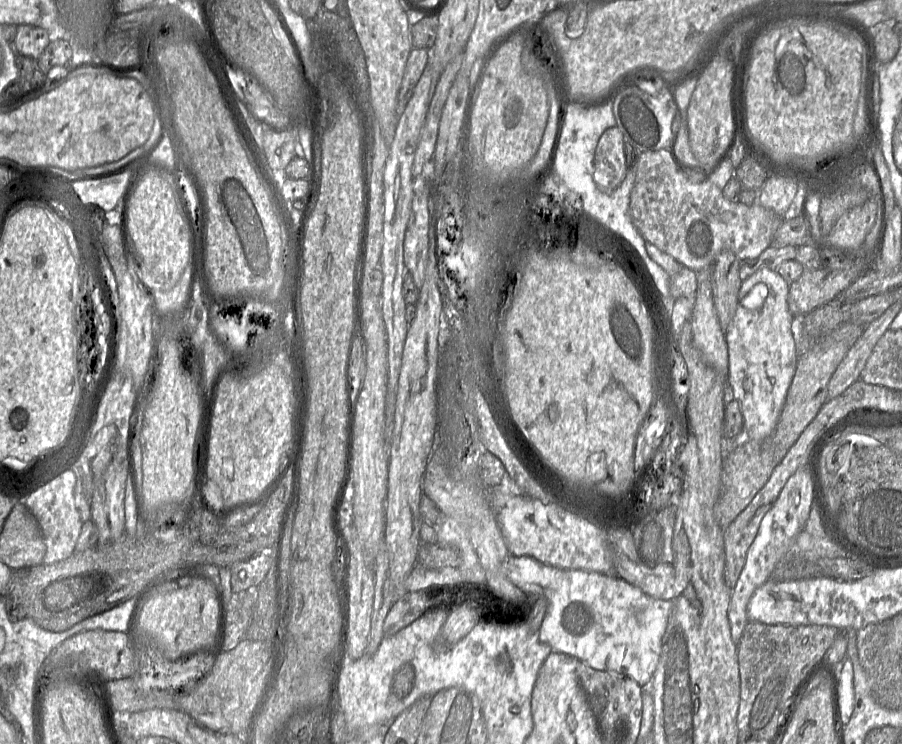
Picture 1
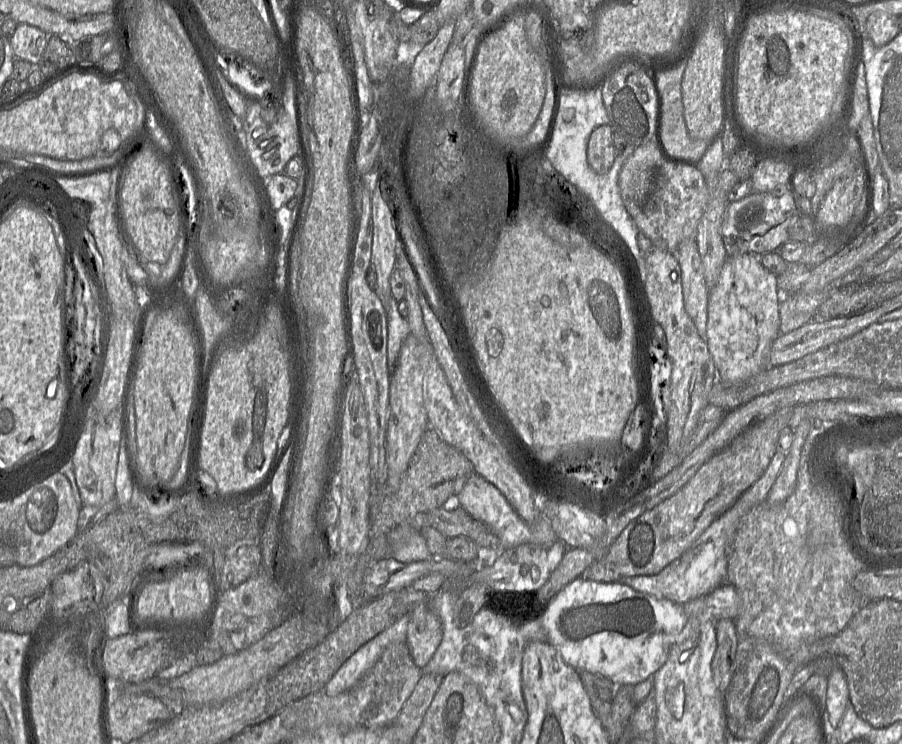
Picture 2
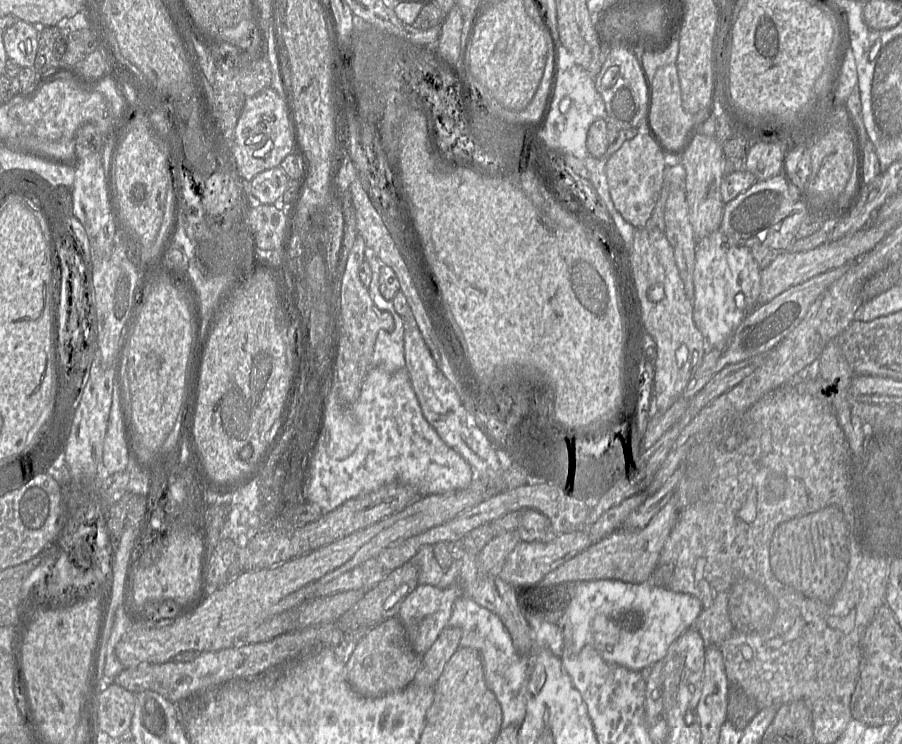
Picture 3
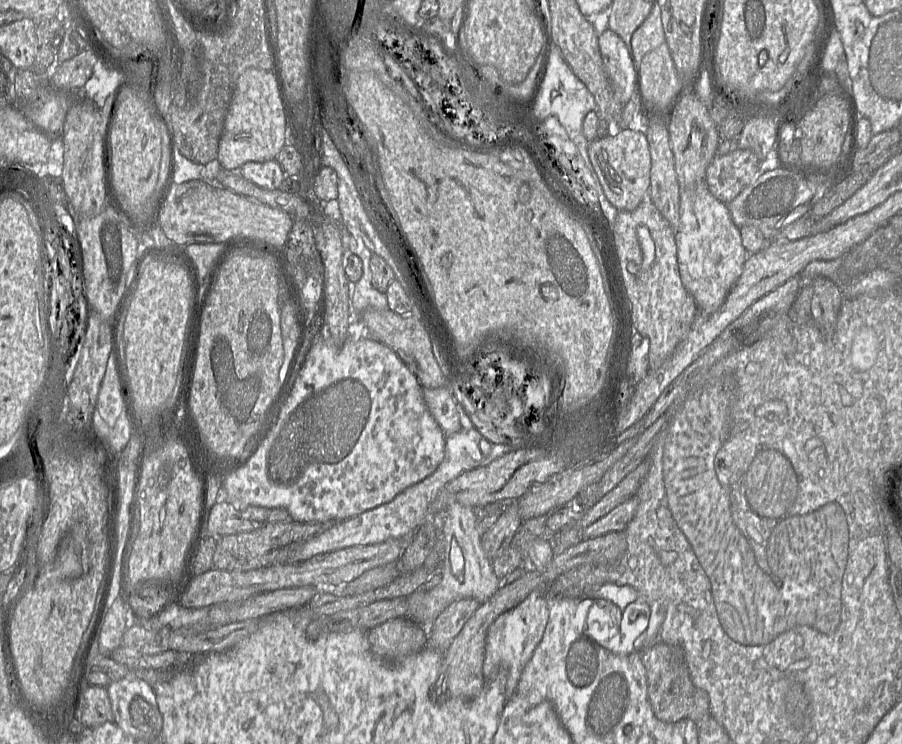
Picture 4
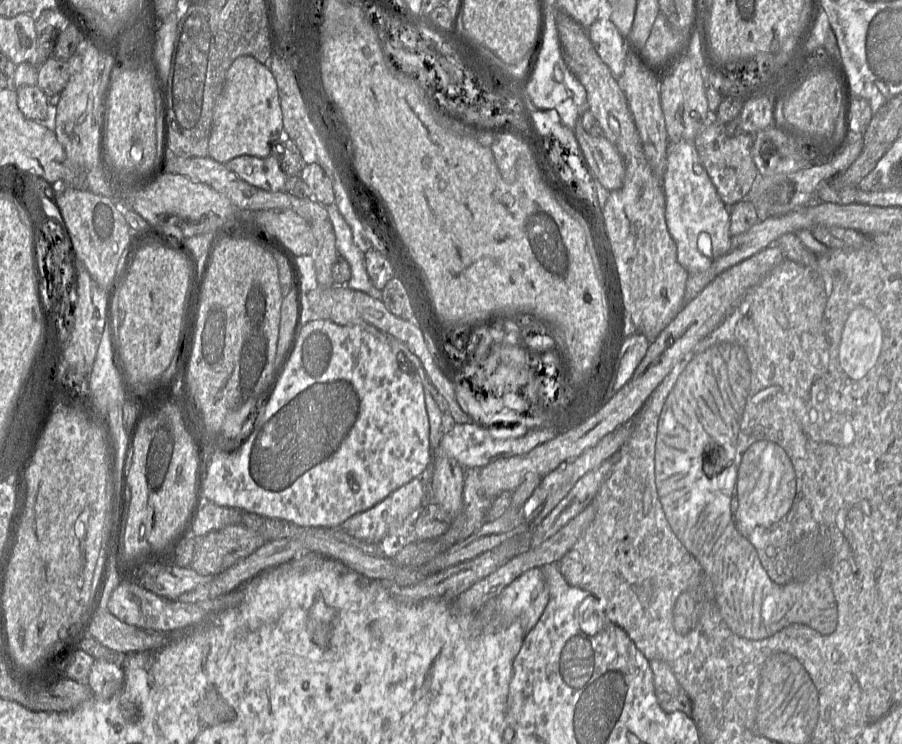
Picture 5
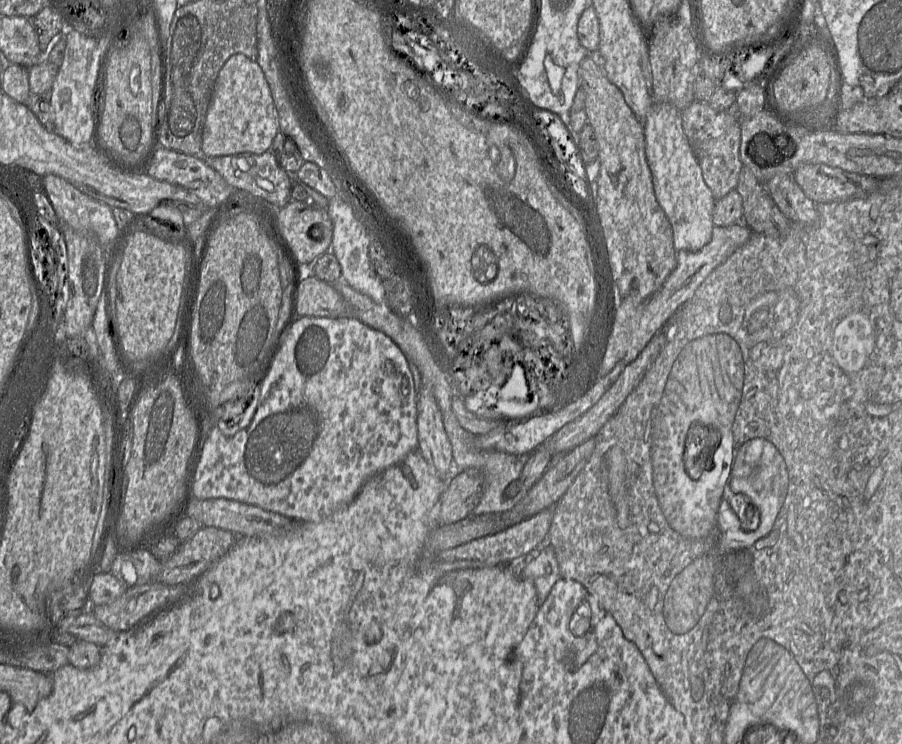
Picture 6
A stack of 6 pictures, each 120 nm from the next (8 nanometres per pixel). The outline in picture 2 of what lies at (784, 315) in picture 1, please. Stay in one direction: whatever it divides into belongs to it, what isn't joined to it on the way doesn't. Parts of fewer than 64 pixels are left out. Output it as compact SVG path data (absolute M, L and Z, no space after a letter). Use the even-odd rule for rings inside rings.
M754 253L728 256L717 284L709 291L706 341L717 369L718 380L725 385L741 384L767 369L770 347L780 335L779 305L783 294L778 291L777 276L762 265L760 256Z

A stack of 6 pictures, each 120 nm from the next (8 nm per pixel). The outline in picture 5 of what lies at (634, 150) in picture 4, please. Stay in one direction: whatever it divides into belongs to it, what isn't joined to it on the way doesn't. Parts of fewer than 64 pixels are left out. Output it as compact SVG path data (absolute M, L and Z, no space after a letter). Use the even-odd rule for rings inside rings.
M581 117L577 119L573 132L595 178L608 191L620 189L625 177L625 165L615 146L605 136L590 136L582 127Z

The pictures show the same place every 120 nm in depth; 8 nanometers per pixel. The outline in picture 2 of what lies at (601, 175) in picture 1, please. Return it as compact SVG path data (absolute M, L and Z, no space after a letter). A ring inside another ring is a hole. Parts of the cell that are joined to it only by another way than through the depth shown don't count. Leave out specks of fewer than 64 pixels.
M600 125L592 131L589 138L588 163L596 173L606 174L610 170L614 159L615 147L612 127L611 125Z

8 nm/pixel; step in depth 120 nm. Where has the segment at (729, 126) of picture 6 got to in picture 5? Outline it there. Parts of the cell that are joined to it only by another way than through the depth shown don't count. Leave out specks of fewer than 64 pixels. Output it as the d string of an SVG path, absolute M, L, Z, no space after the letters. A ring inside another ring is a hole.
M714 120L708 122L697 134L694 145L718 196L726 206L733 206L743 200L759 176L758 169L751 155L753 138L742 133L728 137L725 126Z

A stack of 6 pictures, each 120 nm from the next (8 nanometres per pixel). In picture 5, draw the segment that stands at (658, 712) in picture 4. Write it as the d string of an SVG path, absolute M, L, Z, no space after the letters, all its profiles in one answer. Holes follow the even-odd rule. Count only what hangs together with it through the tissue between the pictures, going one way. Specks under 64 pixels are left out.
M650 660L649 663L660 707L667 713L681 711L691 718L691 700L678 682L671 667L661 660Z

